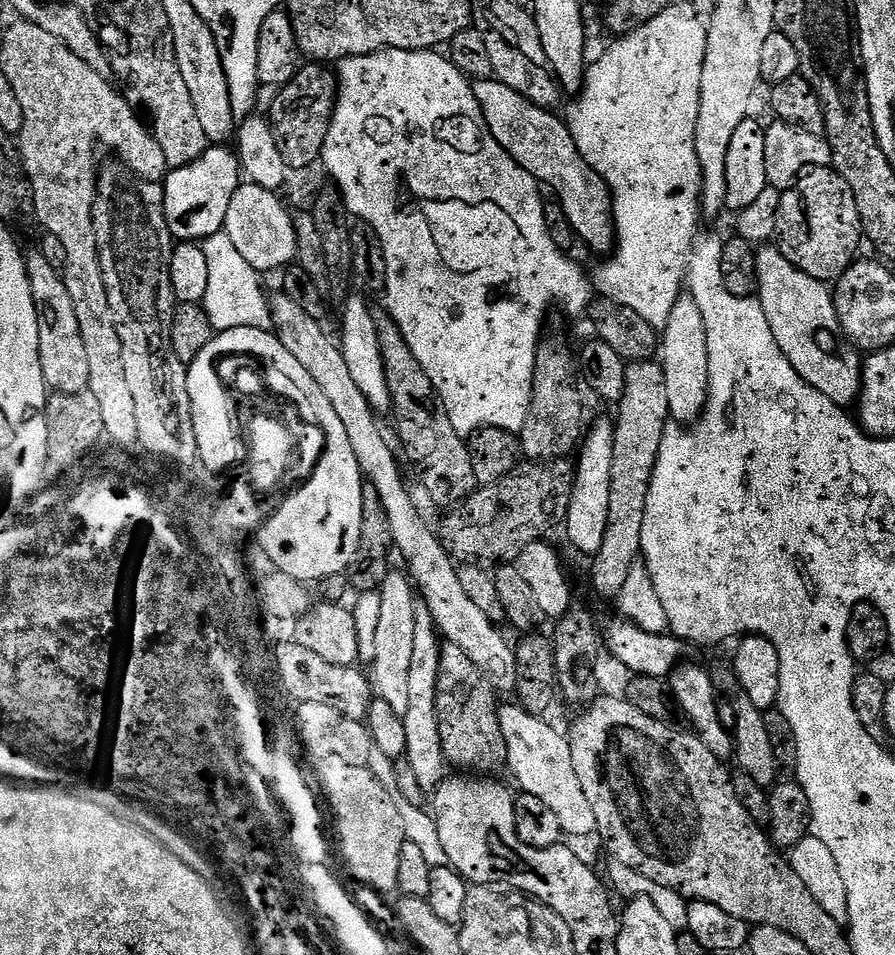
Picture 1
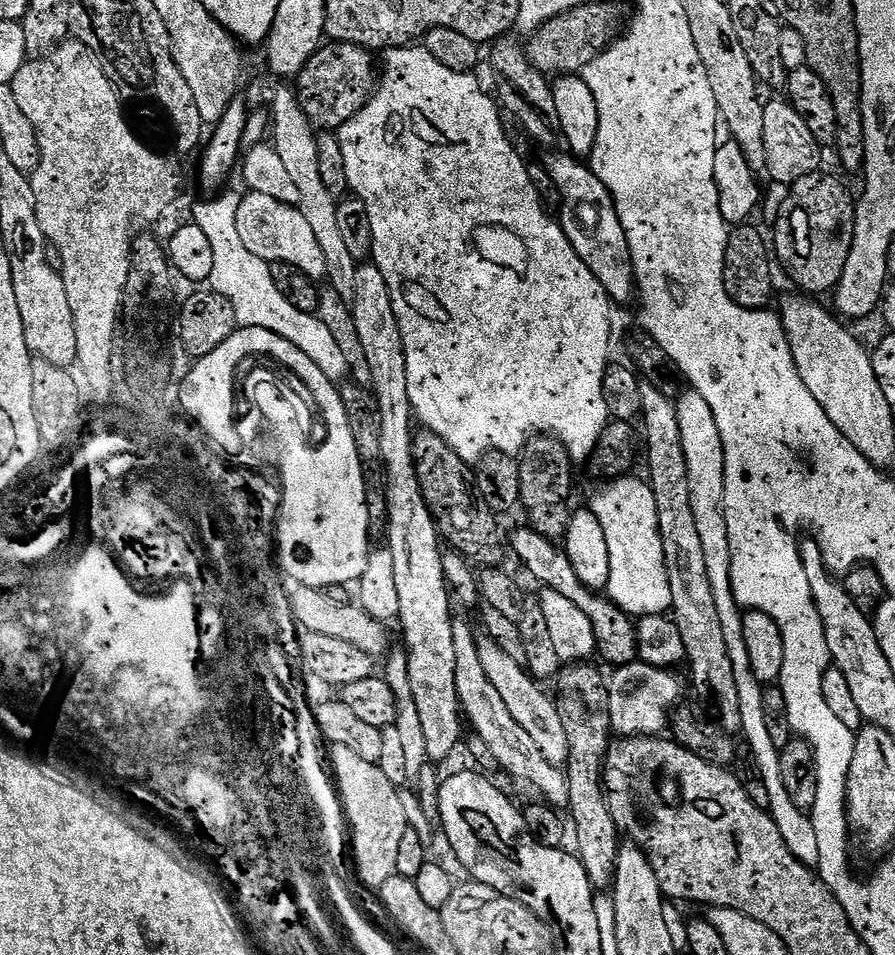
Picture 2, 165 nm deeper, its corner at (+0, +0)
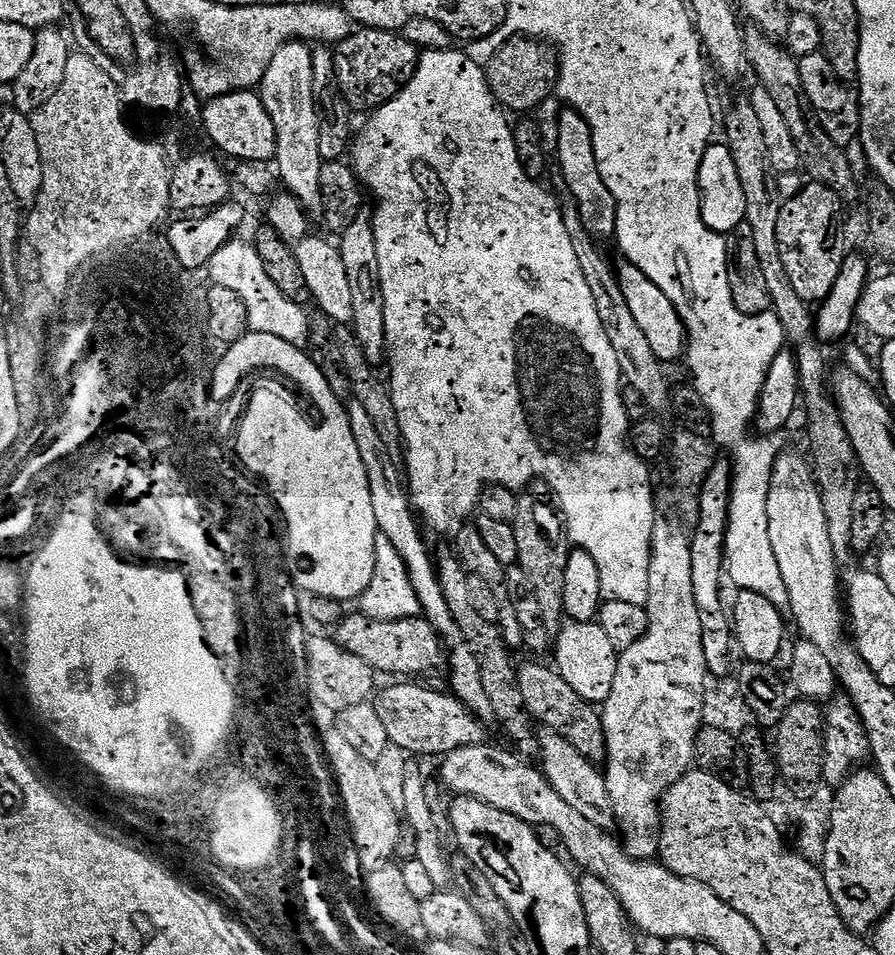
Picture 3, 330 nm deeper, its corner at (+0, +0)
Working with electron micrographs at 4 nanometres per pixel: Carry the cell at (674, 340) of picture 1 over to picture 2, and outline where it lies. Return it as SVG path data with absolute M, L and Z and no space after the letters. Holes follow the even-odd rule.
M691 390L681 391L675 397L676 417L678 418L678 438L682 446L682 455L686 458L686 486L690 488L690 511L694 514L694 527L698 530L698 539L702 541L702 555L706 557L706 578L710 578L710 591L714 594L714 606L718 610L718 623L722 626L722 642L726 644L726 654L730 656L730 666L733 667L734 686L738 690L738 710L742 716L740 732L748 743L747 751L750 753L752 762L760 774L760 780L766 786L766 794L770 802L766 809L772 817L774 826L778 826L778 834L782 834L782 842L786 844L786 850L802 864L815 866L818 862L818 837L814 834L812 817L807 812L798 810L782 783L780 774L780 749L774 746L774 738L770 738L770 730L766 726L766 714L764 713L764 688L754 678L754 670L750 670L750 653L746 651L746 638L742 635L742 622L744 612L737 603L732 593L730 582L730 540L726 530L726 518L724 517L724 451L718 434L718 424L714 422L714 416L710 406L706 406L706 400L697 392Z

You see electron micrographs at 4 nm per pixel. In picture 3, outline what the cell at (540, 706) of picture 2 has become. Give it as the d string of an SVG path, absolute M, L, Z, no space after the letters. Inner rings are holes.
M544 730L539 733L539 737L538 764L550 786L554 786L558 795L572 809L578 810L578 814L582 814L586 822L594 822L594 826L605 830L615 829L616 815L614 806L610 806L610 790L606 790L603 771L593 761L578 754L578 750L574 750L574 746L570 746L570 742L566 742L566 738L562 738L557 732Z

